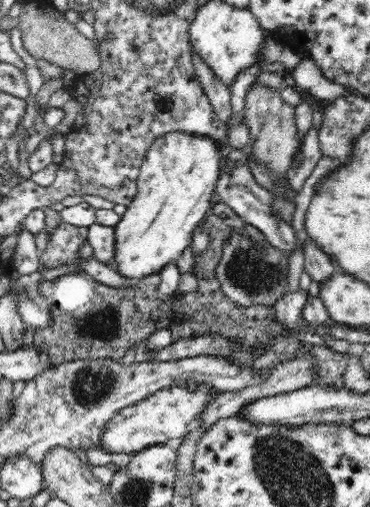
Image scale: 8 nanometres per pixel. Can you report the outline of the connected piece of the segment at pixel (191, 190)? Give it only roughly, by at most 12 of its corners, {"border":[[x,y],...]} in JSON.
{"border":[[157,137],[115,225],[115,267],[155,275],[213,207],[221,144]]}

